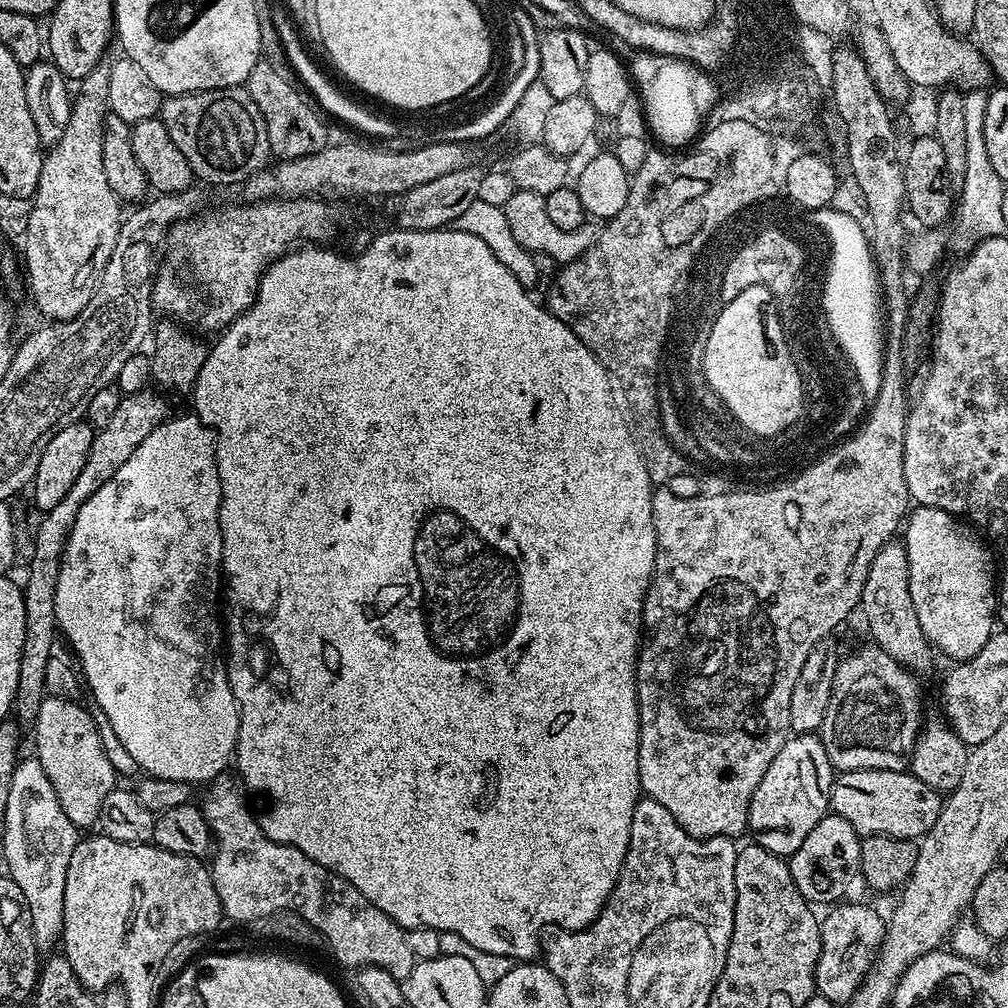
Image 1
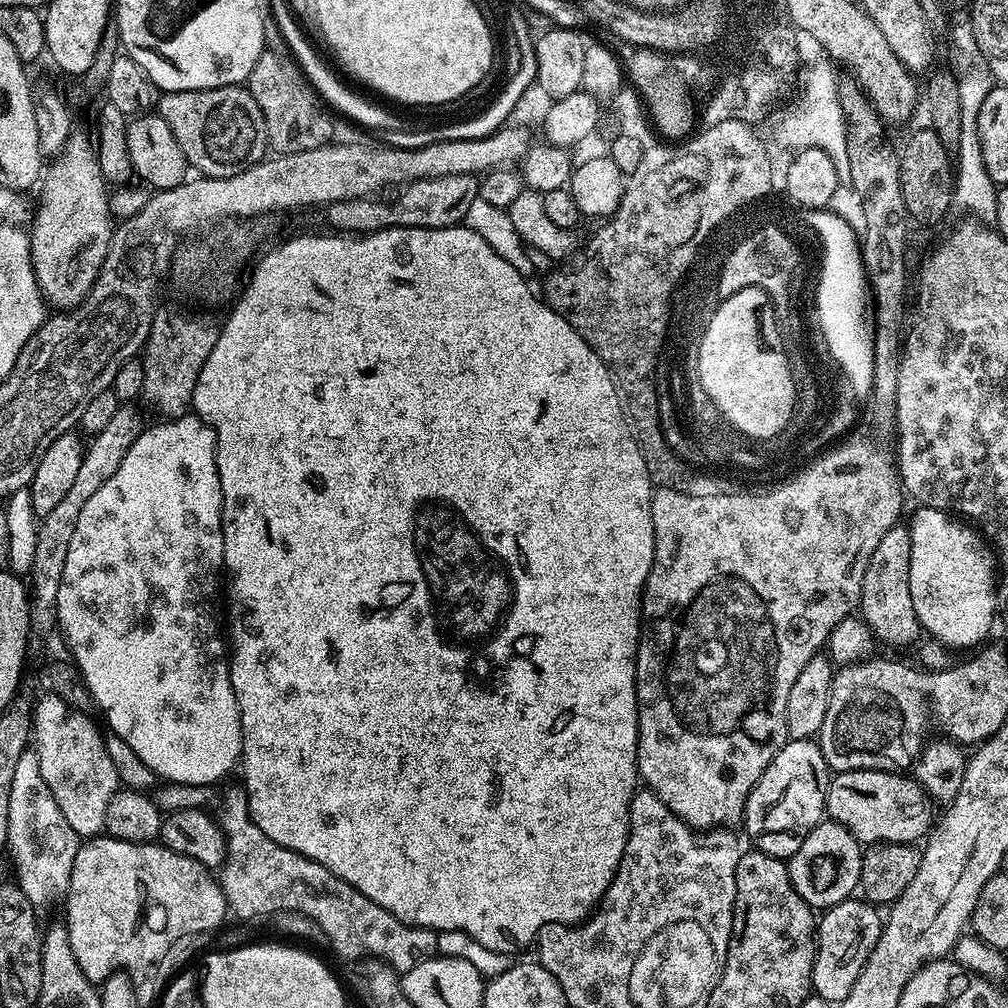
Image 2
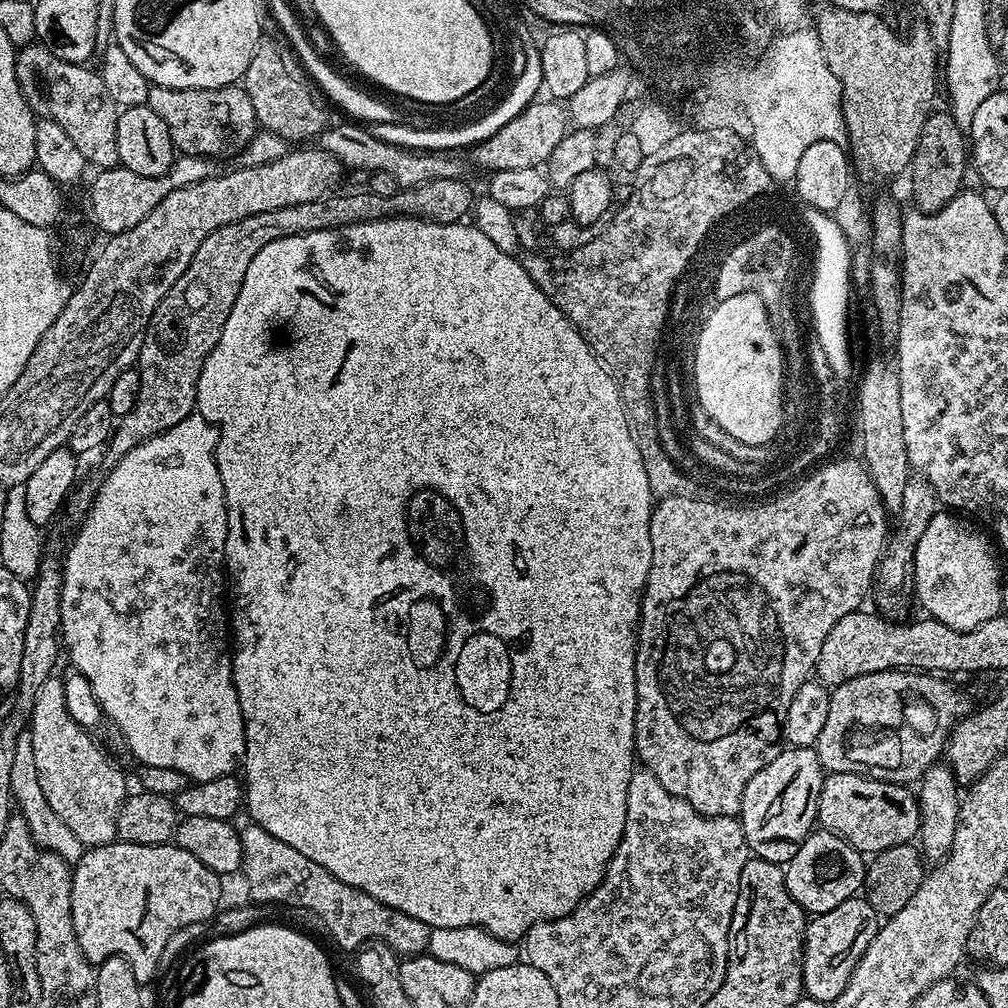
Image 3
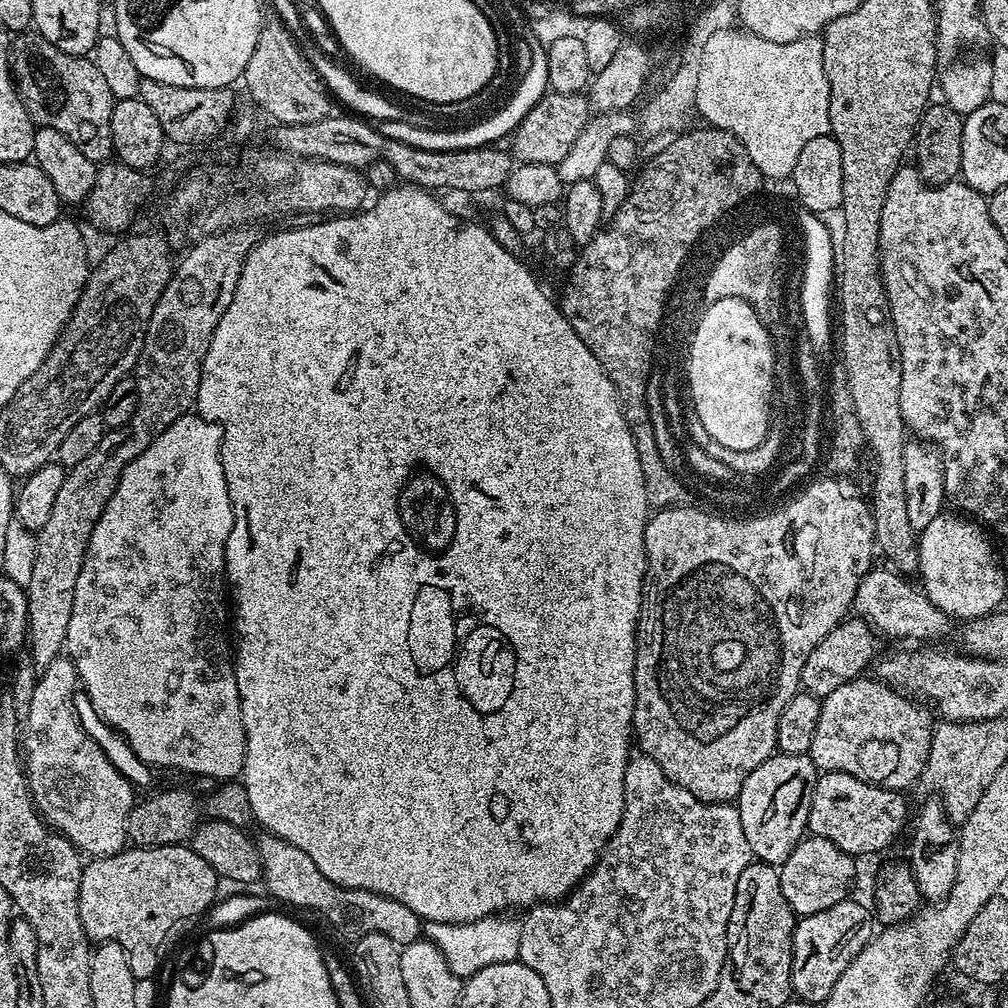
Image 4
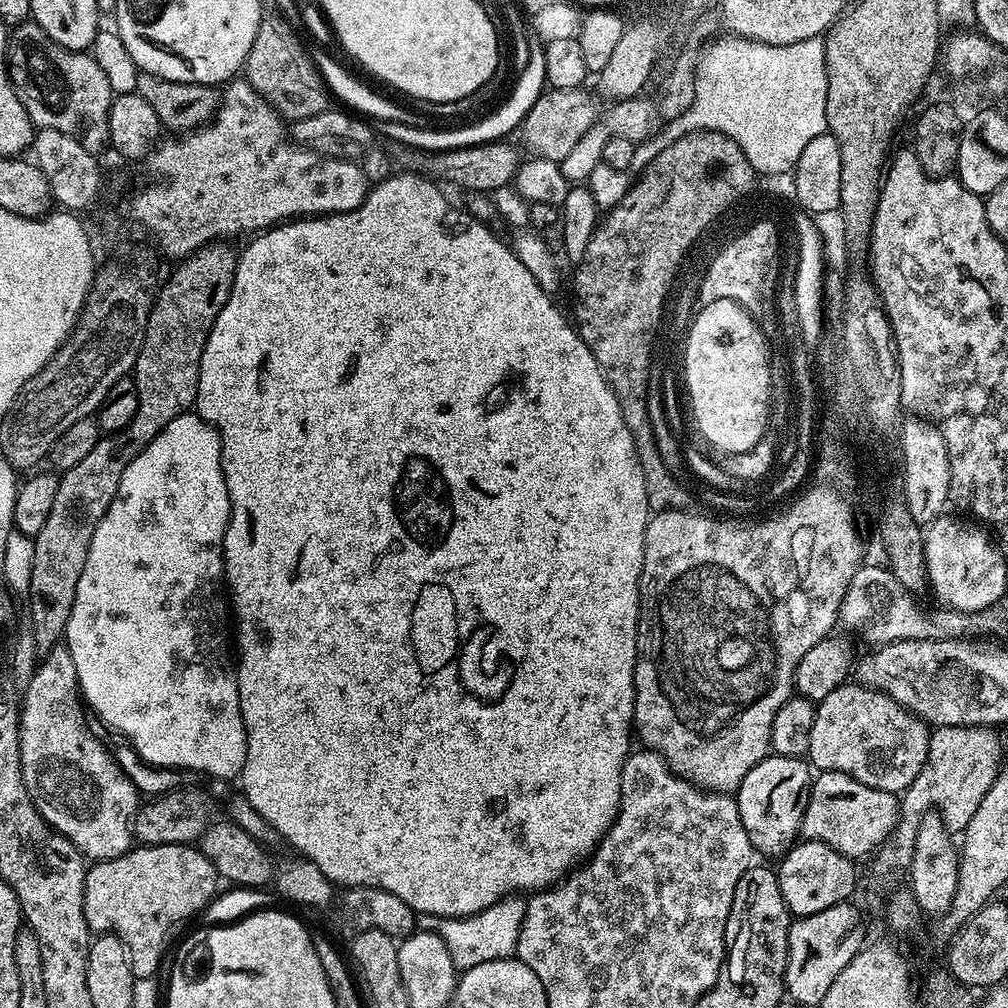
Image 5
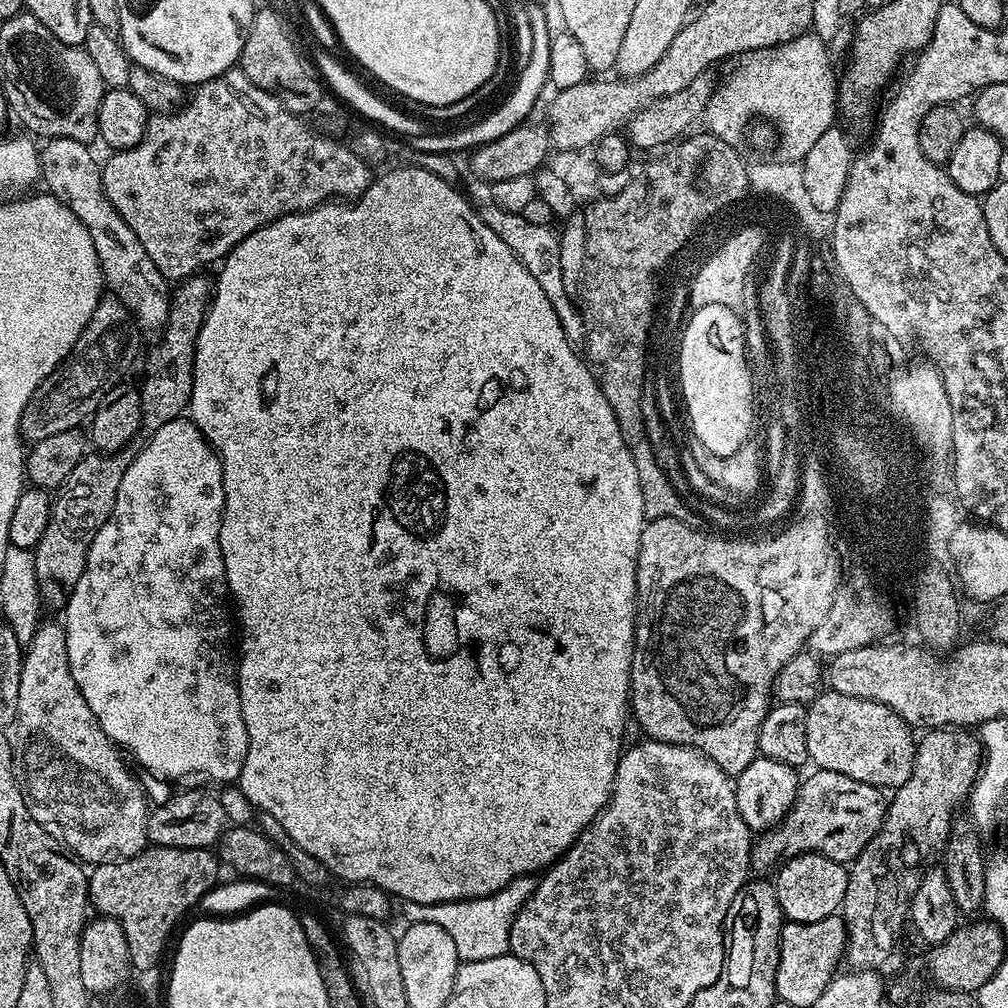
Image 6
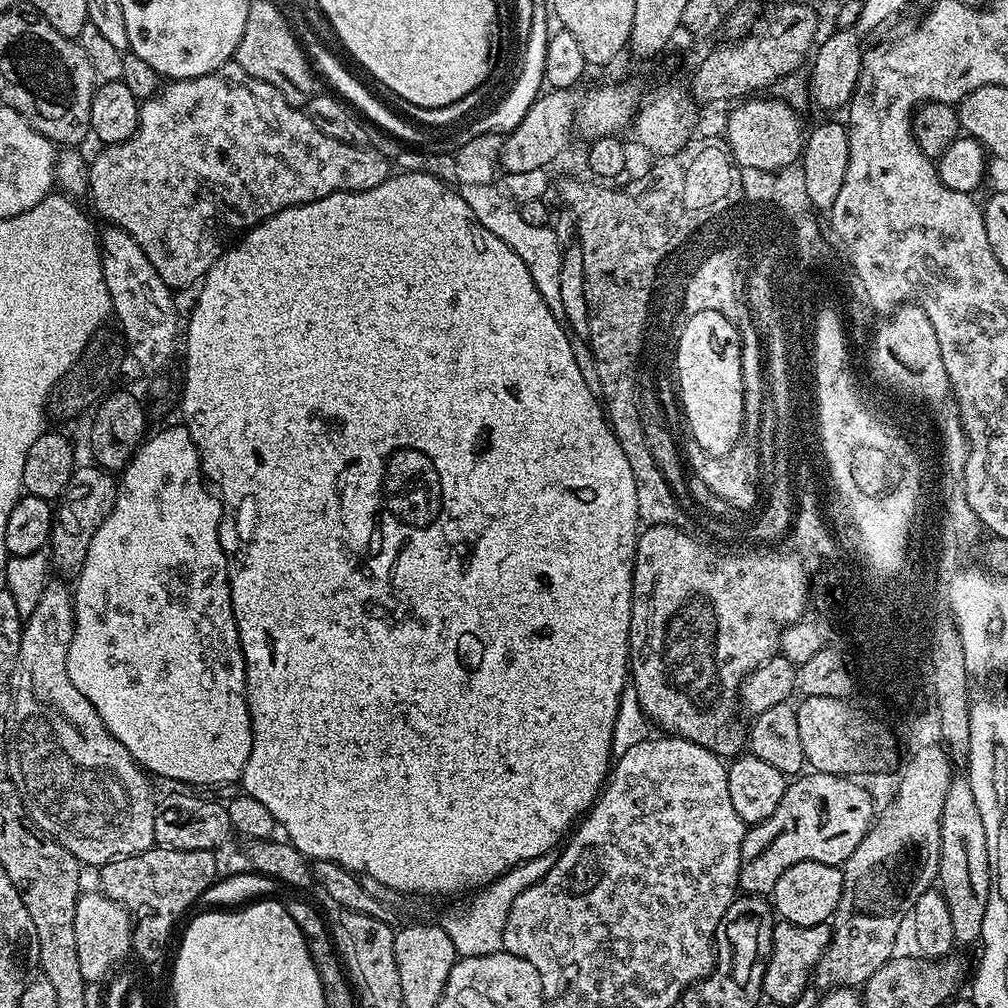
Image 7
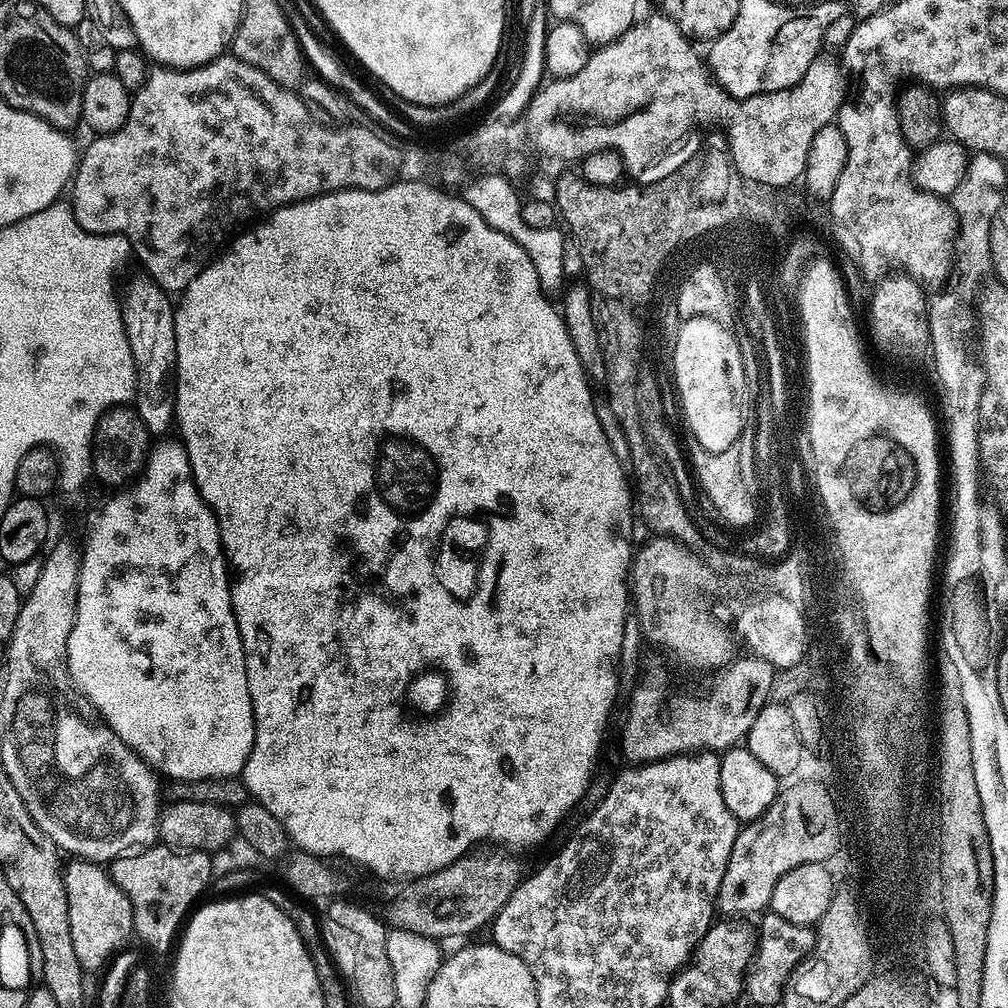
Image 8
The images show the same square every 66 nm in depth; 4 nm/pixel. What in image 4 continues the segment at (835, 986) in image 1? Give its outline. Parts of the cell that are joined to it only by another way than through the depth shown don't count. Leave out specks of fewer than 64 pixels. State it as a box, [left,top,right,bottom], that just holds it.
[792,898,874,1006]

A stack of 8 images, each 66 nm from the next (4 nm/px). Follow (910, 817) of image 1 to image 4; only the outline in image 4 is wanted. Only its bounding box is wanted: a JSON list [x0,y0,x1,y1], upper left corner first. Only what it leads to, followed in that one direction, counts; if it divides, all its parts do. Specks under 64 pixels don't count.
[807,772,910,858]

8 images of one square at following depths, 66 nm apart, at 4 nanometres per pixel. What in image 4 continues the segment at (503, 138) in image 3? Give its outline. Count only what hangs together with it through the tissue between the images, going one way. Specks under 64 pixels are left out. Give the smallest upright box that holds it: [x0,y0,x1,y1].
[510,91,590,165]

